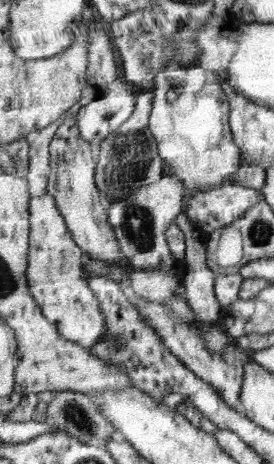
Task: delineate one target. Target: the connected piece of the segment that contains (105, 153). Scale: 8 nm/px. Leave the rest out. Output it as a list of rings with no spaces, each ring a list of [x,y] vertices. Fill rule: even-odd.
[[[153,90],[139,94],[136,111],[121,125],[121,128],[112,132],[108,139],[102,142],[97,153],[96,186],[108,205],[117,203],[117,200],[125,200],[139,188],[158,182],[163,176],[165,161],[160,156],[159,145],[150,127],[153,100],[155,100]]]

